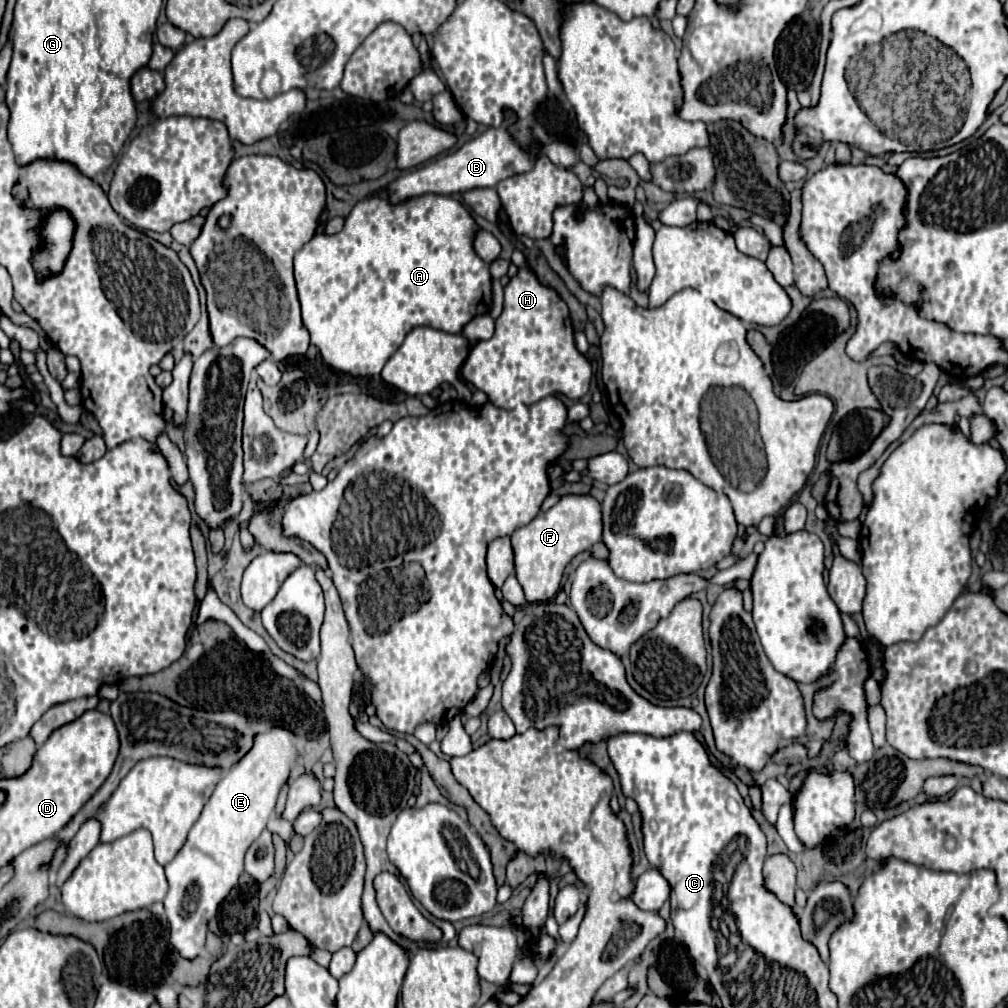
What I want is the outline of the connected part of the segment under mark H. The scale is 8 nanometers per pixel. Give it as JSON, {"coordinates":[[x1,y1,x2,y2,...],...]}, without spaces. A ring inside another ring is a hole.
{"coordinates":[[521,268,505,286,505,308,495,322,493,338,471,348,463,364,463,378,483,390,489,402,499,408,515,408,519,402,533,404,555,392,581,400,589,390,591,376,591,364,573,340,567,304,553,288,543,286,529,268]]}

